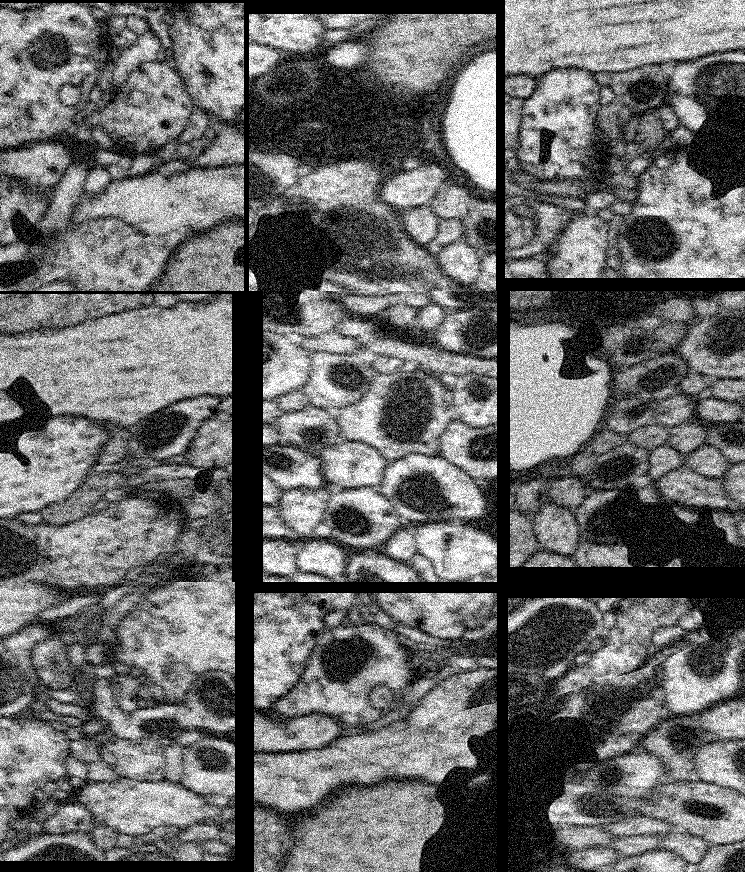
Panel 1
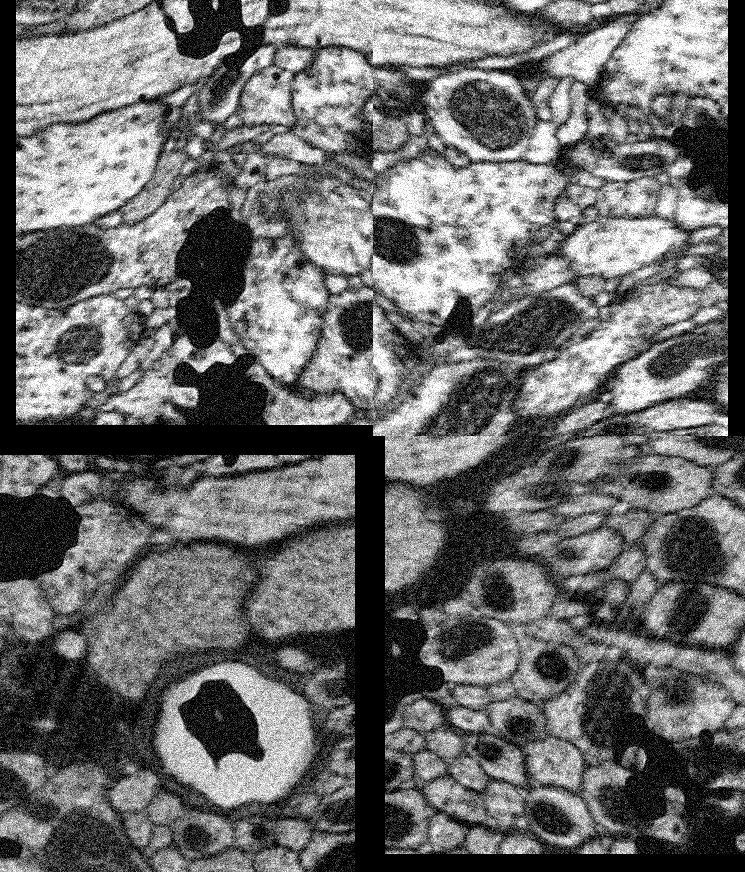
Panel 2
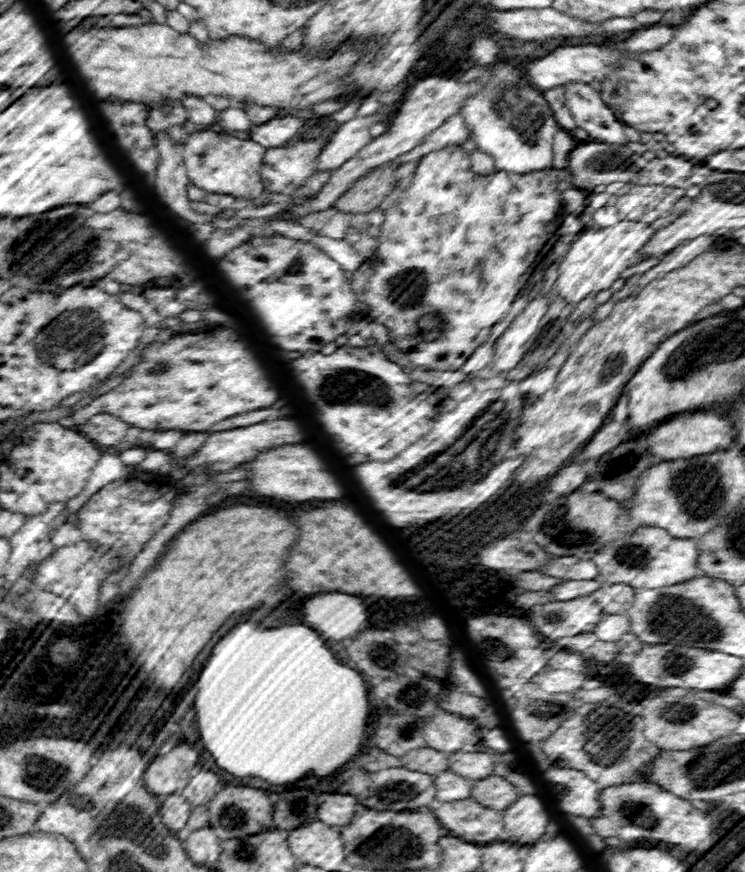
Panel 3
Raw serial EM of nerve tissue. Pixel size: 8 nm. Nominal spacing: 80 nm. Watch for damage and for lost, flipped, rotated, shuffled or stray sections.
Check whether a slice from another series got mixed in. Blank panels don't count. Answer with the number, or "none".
none

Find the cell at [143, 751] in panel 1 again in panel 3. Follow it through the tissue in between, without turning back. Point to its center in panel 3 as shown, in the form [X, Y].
[649, 204]

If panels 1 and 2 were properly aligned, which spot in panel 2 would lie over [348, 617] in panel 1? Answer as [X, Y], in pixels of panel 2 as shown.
[357, 278]

